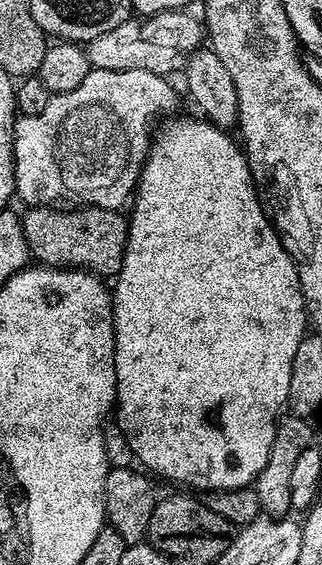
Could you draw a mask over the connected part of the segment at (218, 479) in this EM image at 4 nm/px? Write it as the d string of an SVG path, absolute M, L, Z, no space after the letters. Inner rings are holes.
M176 118L167 119L164 122L166 124L161 123L155 129L152 147L148 150L148 157L144 169L140 171L140 181L136 184L134 199L130 204L132 216L130 212L127 217L126 254L122 258L119 274L114 277L114 408L117 413L120 411L119 431L126 438L133 457L139 463L141 460L145 464L143 467L153 477L161 476L164 480L173 480L174 483L185 484L188 488L200 488L201 493L235 492L237 488L249 487L262 470L262 466L266 466L266 458L270 458L270 446L274 442L278 417L285 411L290 394L290 366L294 366L294 353L298 351L298 342L302 342L306 335L306 305L296 264L284 249L280 235L272 227L268 213L260 203L258 184L243 147L235 139L232 141L228 137L231 135L225 129L214 126L209 120L172 119Z

